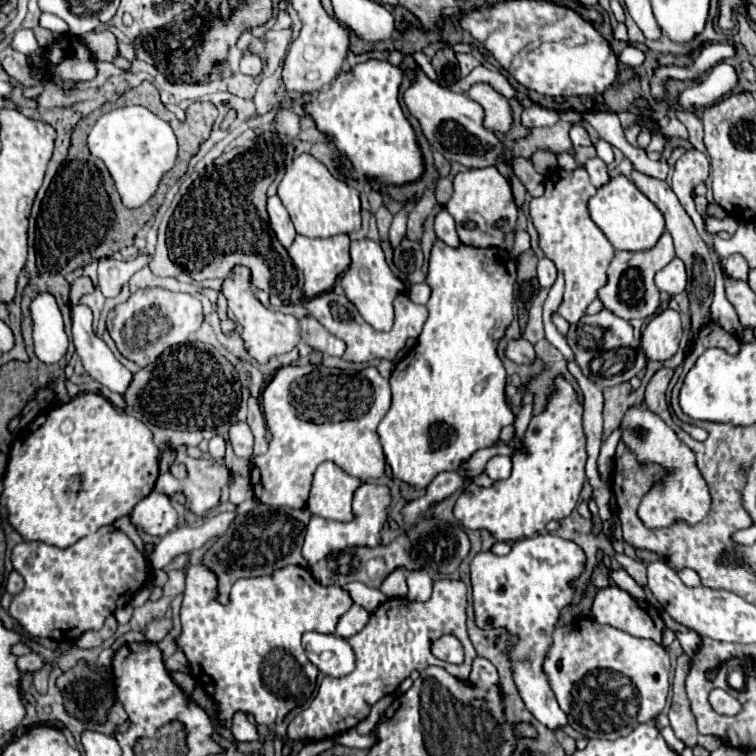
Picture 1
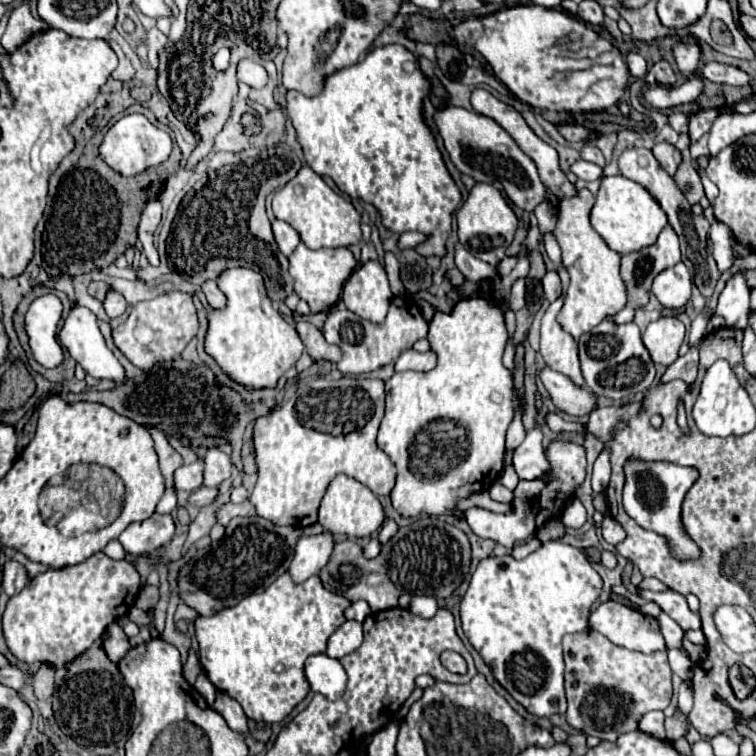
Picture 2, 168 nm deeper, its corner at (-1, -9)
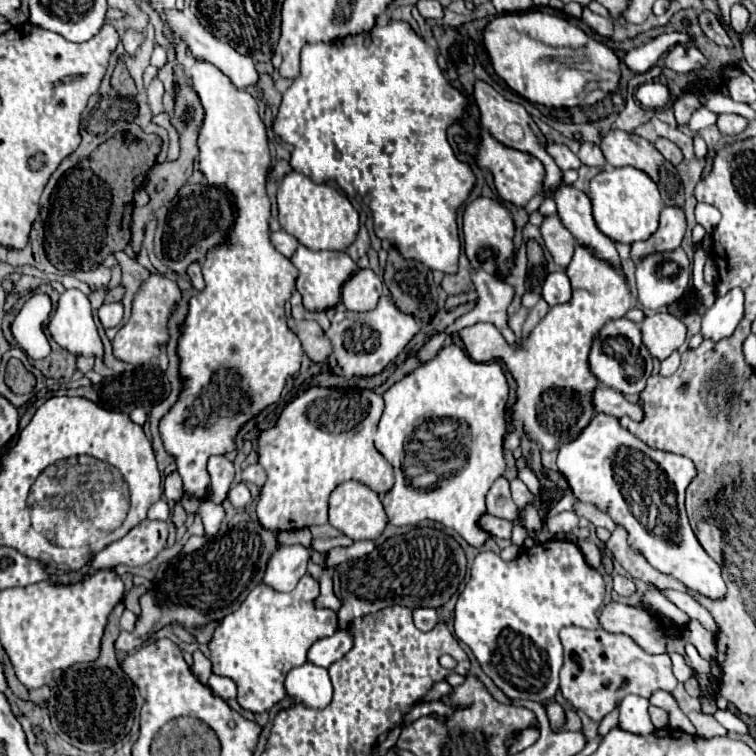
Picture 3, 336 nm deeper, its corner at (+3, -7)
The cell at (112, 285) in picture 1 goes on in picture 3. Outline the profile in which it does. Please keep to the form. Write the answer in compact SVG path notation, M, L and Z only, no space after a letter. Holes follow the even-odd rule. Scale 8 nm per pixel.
M113 302L113 304L103 304L99 308L99 320L105 328L111 328L111 326L117 326L123 318L123 304L121 302Z

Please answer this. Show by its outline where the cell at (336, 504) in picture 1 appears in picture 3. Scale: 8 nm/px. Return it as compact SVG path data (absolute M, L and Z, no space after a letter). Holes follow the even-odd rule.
M347 480L341 482L329 496L329 524L353 540L375 540L383 532L387 516L379 496L371 488L361 482Z

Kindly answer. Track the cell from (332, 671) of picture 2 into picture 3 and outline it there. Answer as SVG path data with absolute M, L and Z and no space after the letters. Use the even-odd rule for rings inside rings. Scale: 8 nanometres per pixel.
M305 662L289 670L285 690L295 702L303 702L309 708L325 708L333 698L333 686L327 668Z

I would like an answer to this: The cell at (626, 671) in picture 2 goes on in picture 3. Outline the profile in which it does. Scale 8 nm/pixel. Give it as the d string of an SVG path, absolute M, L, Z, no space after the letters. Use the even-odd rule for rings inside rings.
M569 626L561 630L561 644L565 650L561 692L577 712L585 712L593 722L601 722L627 694L651 698L657 690L671 692L677 686L669 654L647 654L625 634L609 634L603 628L585 630Z

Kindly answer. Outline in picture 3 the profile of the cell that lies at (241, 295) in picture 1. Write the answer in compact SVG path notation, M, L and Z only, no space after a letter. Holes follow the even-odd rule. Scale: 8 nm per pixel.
M197 62L189 70L193 88L205 108L205 120L199 132L199 170L215 186L225 186L233 192L233 204L239 208L239 218L233 226L227 246L219 246L207 252L203 266L205 290L191 298L189 316L185 320L183 336L179 340L177 354L181 356L181 374L185 376L185 390L179 402L161 420L161 438L169 454L175 457L183 490L191 496L205 498L209 492L207 458L211 454L225 454L235 448L233 436L239 426L257 416L265 406L279 400L281 390L289 376L301 366L303 346L301 340L287 328L285 302L295 290L297 270L289 258L281 256L269 240L269 198L265 192L269 170L269 146L265 124L259 116L257 100L245 90L237 90L227 76L213 64Z

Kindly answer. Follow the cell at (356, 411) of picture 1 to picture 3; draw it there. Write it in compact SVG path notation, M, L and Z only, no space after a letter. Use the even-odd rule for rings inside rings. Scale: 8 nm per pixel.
M307 388L301 396L289 402L275 426L259 432L257 436L257 456L259 464L265 468L267 480L261 486L257 502L257 518L263 528L273 532L309 528L327 522L327 500L331 490L345 480L357 480L369 486L373 492L381 494L393 488L393 466L377 452L373 446L373 434L383 414L383 398L369 388Z

